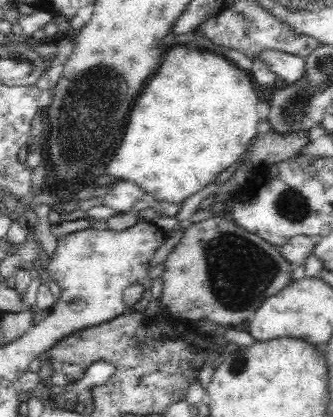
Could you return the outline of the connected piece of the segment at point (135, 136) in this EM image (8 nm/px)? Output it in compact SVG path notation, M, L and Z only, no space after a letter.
M192 45L170 46L163 56L163 66L131 110L123 142L107 168L109 174L135 182L148 193L149 199L163 205L179 206L186 198L213 182L219 172L237 162L248 150L249 141L261 127L257 113L259 98L255 97L252 83L250 73L239 69L222 54Z

